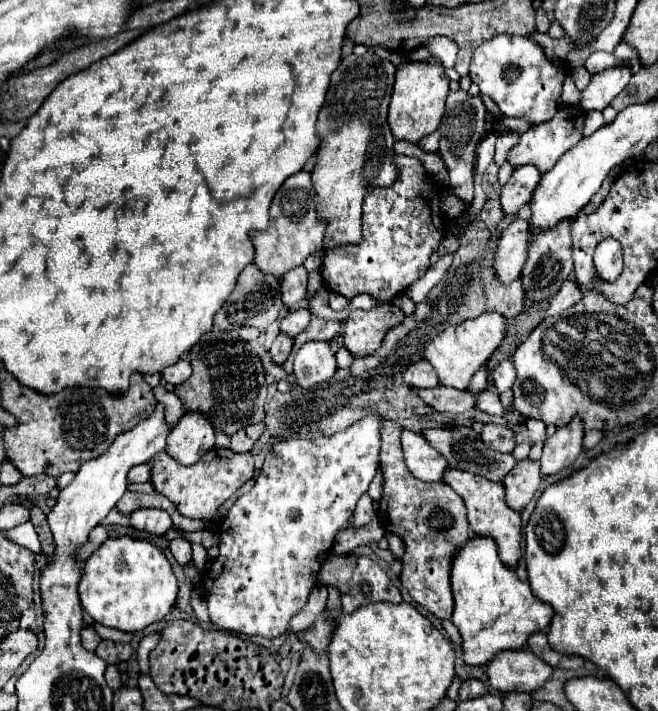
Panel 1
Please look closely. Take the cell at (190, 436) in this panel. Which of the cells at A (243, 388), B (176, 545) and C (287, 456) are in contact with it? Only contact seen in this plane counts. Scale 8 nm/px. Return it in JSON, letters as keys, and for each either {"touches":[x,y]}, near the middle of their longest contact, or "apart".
{"A":{"touches":[205,417]},"B":"apart","C":"apart"}

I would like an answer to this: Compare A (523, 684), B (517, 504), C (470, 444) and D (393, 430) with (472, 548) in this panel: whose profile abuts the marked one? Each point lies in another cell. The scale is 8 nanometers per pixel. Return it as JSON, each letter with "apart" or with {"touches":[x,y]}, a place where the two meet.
{"A":{"touches":[502,651]},"B":"apart","C":"apart","D":{"touches":[450,576]}}

